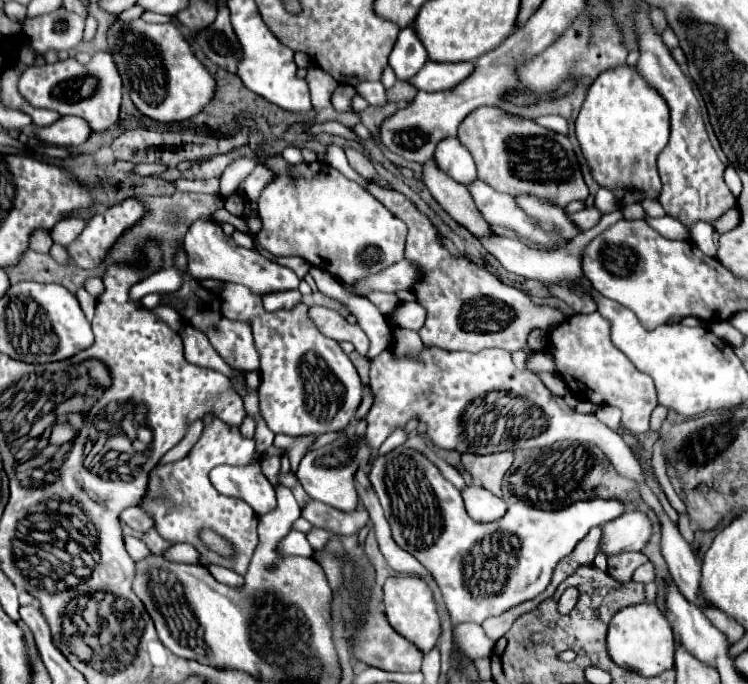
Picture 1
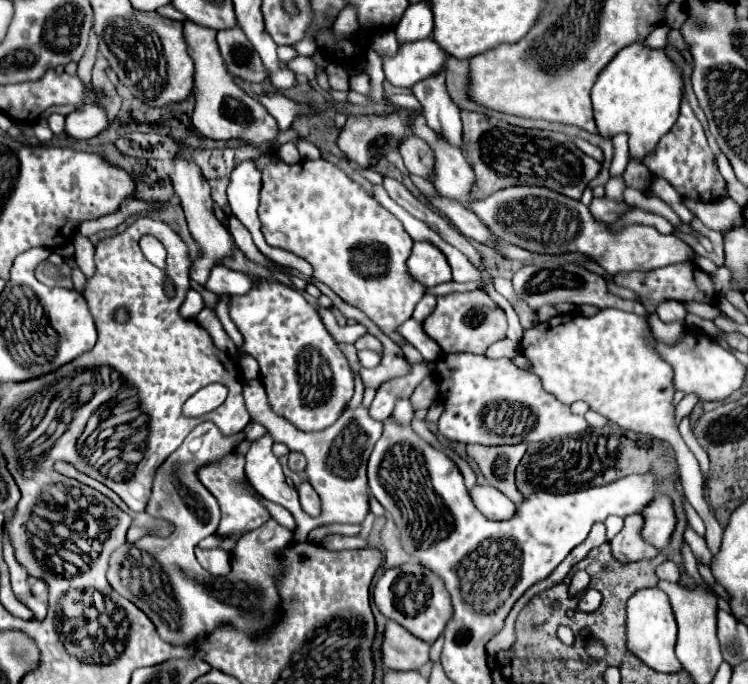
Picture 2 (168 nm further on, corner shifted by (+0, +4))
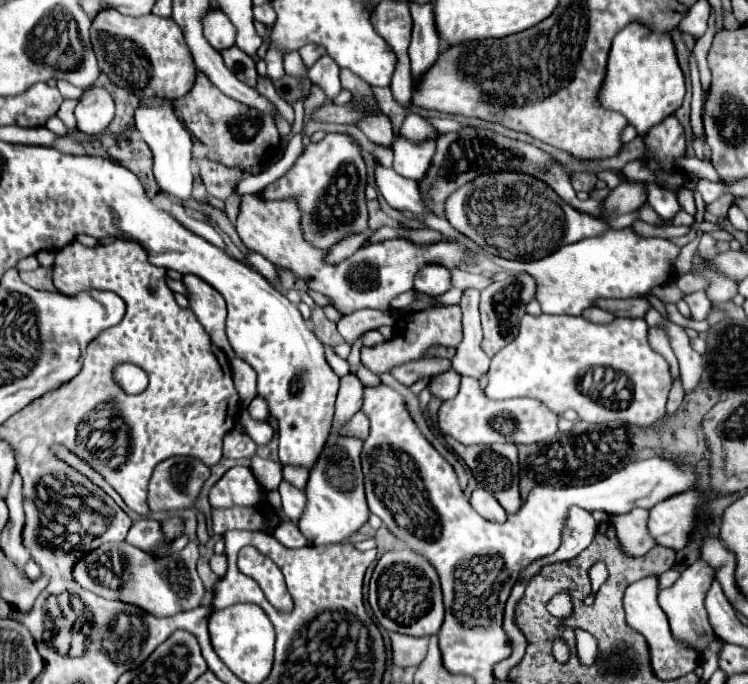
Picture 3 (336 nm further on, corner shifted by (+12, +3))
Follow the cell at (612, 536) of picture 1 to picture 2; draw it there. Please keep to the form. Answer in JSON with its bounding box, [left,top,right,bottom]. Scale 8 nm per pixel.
[642,495,676,549]

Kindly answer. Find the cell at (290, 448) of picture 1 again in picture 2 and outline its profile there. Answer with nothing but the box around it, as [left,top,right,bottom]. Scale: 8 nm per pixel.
[243,421,267,441]

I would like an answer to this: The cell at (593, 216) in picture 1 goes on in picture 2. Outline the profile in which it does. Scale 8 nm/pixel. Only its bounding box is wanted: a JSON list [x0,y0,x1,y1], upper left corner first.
[590,197,632,223]

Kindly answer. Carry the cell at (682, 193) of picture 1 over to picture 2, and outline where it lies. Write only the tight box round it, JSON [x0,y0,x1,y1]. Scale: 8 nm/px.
[644,99,726,203]

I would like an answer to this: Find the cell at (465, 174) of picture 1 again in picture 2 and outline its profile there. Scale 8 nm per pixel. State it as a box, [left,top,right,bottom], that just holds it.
[412,73,462,147]

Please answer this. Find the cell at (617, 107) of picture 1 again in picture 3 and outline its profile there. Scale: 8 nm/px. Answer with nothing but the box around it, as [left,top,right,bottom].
[598,22,684,136]

